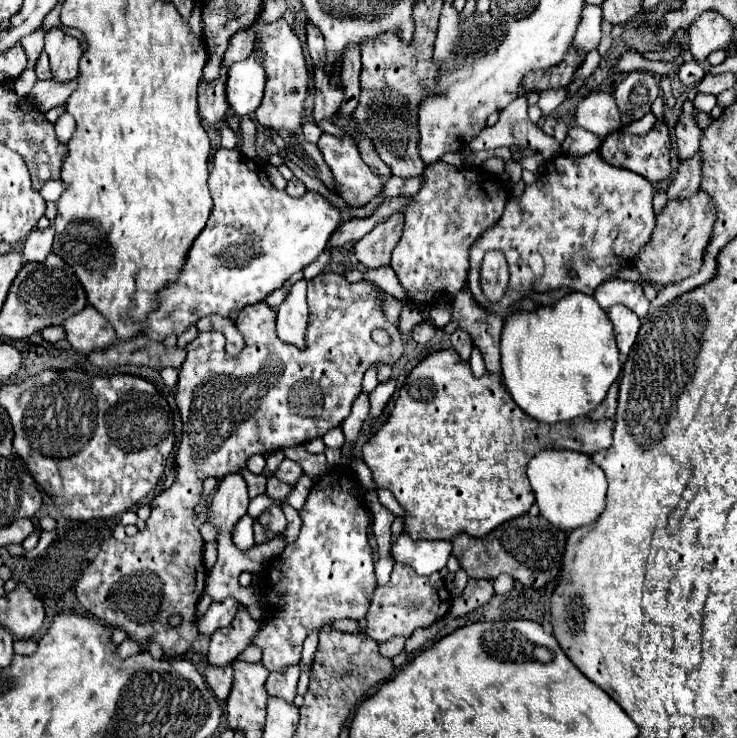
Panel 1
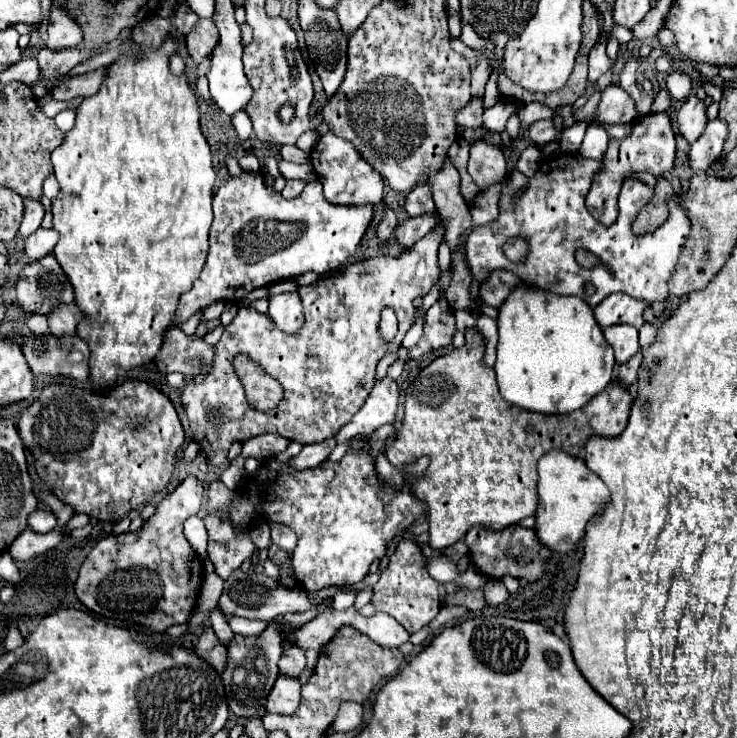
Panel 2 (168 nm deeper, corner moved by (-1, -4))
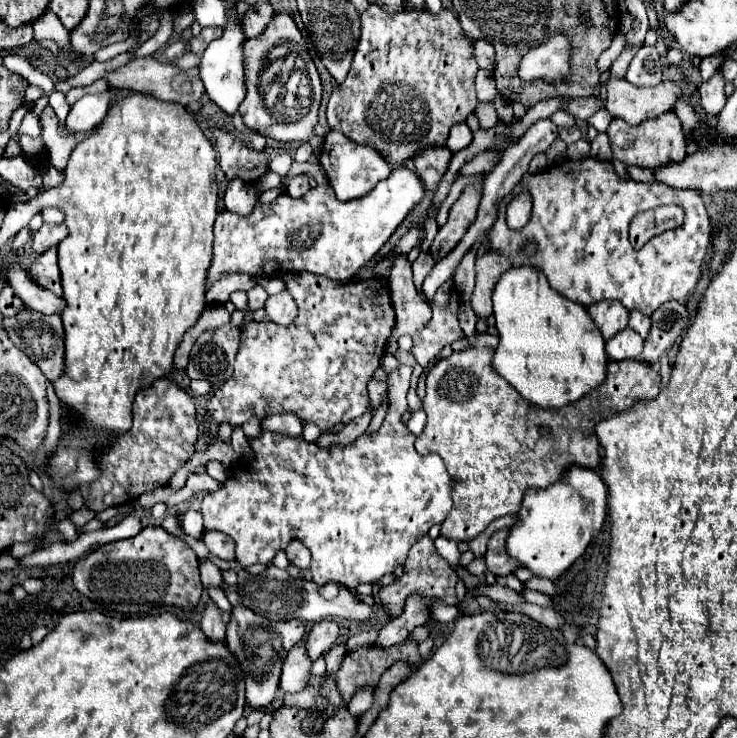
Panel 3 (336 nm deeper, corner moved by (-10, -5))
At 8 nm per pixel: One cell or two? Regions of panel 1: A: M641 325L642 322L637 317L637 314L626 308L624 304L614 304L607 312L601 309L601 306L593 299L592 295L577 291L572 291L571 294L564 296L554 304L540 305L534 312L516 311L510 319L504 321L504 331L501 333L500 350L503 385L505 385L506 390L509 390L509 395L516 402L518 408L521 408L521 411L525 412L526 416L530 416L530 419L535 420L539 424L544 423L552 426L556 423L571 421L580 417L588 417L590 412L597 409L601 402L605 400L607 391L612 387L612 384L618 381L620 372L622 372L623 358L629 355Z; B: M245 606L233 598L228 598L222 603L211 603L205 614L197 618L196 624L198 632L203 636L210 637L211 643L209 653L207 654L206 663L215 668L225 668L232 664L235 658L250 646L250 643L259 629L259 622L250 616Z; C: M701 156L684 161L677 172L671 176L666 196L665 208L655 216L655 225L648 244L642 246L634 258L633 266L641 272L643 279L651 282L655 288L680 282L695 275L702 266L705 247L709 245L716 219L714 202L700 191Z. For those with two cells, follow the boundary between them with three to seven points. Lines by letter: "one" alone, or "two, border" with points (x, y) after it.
A: two, border (607, 312), (608, 319), (613, 328), (618, 352), (623, 357)
B: two, border (240, 605), (228, 625), (220, 627), (210, 637)
C: two, border (699, 191), (697, 190), (688, 198), (668, 201)

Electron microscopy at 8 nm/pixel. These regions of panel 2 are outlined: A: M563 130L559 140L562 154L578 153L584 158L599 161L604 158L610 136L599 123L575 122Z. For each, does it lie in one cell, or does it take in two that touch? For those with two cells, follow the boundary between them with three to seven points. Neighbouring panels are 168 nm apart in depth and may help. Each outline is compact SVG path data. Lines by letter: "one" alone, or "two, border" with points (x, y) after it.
A: two, border (588, 123), (582, 138), (577, 152)

